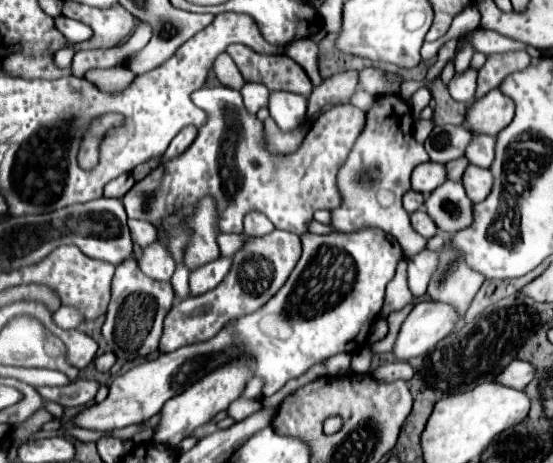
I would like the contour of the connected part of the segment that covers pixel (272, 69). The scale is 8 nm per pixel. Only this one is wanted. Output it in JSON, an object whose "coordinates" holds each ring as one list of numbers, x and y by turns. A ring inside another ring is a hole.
{"coordinates":[[230,45,228,55,234,59,246,81,264,83,270,91,292,91,304,97,312,93,306,71,286,53,260,55,244,45]]}

